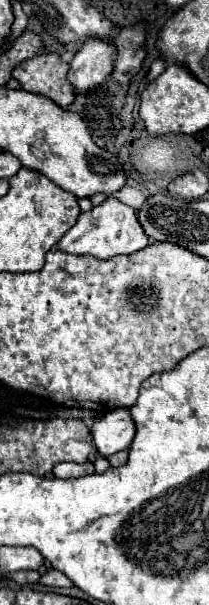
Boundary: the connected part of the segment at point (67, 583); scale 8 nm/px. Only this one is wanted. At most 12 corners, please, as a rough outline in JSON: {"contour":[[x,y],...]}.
{"contour":[[49,568],[40,583],[71,588],[73,583],[60,571]]}

